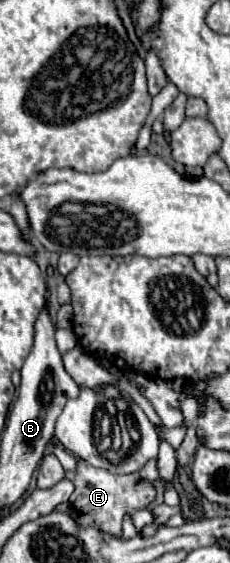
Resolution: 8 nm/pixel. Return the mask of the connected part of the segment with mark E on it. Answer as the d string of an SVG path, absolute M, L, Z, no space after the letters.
M79 459L75 471L67 471L65 477L73 481L75 491L71 493L69 501L63 505L57 505L57 511L63 511L71 515L79 525L95 525L97 529L111 533L115 537L121 537L121 523L125 515L133 515L139 509L145 509L157 495L155 491L155 481L159 481L159 469L157 469L157 459L147 461L143 469L129 473L129 475L113 475L107 469L97 469L89 465L87 461Z

